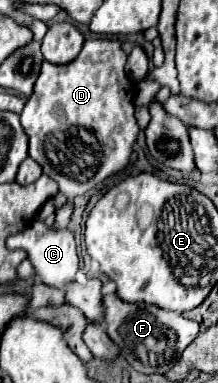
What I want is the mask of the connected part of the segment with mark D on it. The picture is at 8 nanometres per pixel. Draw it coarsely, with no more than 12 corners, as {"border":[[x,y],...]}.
{"border":[[119,39],[43,61],[29,155],[73,199],[129,165],[135,85]]}

